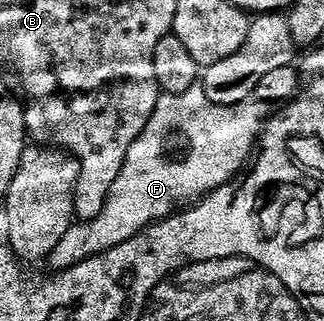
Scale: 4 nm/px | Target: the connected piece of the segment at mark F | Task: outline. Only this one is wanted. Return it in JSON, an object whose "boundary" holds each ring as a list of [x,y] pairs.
{"boundary":[[[200,84],[175,94],[159,93],[156,108],[152,108],[152,116],[148,116],[148,124],[144,124],[144,132],[140,132],[140,136],[132,140],[132,148],[128,148],[128,156],[124,156],[124,164],[120,164],[120,172],[116,180],[112,180],[112,188],[108,188],[104,206],[100,208],[100,212],[96,212],[96,216],[70,223],[68,232],[60,236],[56,248],[52,248],[48,255],[49,269],[54,272],[66,270],[80,260],[94,257],[101,250],[124,244],[124,240],[128,240],[150,223],[159,222],[179,208],[197,202],[218,186],[231,181],[247,165],[255,149],[258,135],[268,117],[266,110],[267,103],[259,102],[253,96],[236,104],[214,104],[212,100],[208,100]]]}

